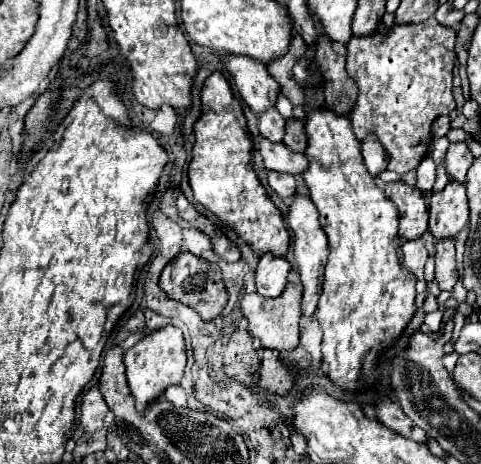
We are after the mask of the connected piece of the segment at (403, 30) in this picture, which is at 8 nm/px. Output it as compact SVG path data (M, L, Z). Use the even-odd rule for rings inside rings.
M428 18L418 24L392 26L384 38L372 34L362 38L352 38L348 44L346 70L360 88L358 102L350 114L354 134L358 140L362 140L368 132L376 132L380 142L384 144L386 154L390 156L388 168L398 174L418 168L420 160L426 156L428 146L432 142L432 134L430 134L432 122L438 116L450 114L456 108L456 102L452 98L452 70L456 64L454 44L456 44L456 32L452 28L444 28L434 18Z

